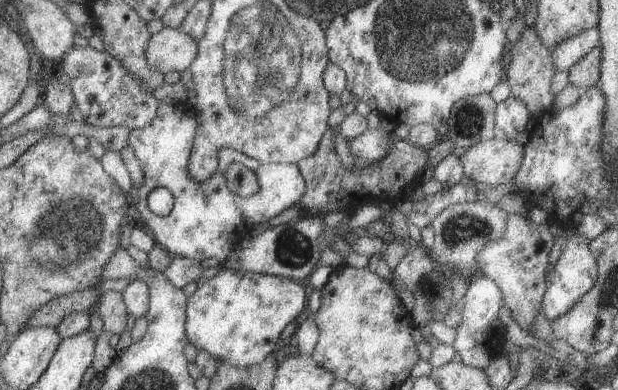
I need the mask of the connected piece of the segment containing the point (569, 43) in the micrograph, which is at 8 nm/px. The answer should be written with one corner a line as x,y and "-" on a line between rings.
599,26
583,31
575,37
569,37
565,41
559,41
550,48
555,71
568,71
588,51
601,45
601,32

